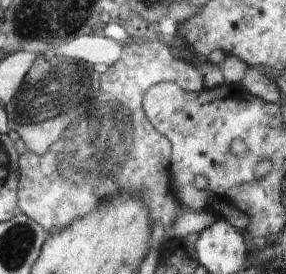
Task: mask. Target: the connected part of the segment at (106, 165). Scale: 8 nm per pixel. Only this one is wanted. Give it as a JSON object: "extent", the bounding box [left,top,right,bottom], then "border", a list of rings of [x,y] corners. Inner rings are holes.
{"extent":[19,36,203,233],"border":[[[161,36],[157,41],[148,41],[142,45],[130,45],[122,49],[122,55],[116,63],[108,67],[104,64],[96,64],[95,69],[102,69],[102,89],[98,95],[98,109],[90,113],[82,125],[74,125],[74,133],[70,129],[70,137],[62,137],[66,141],[58,145],[49,145],[50,149],[38,155],[26,151],[21,157],[21,191],[19,201],[22,214],[33,218],[48,233],[54,233],[65,228],[74,221],[74,217],[82,217],[93,211],[93,207],[108,196],[115,196],[120,192],[132,192],[141,197],[149,207],[149,214],[153,215],[154,221],[161,221],[165,229],[175,220],[182,211],[174,203],[174,192],[171,187],[172,168],[170,167],[172,156],[171,141],[162,135],[151,124],[143,110],[143,95],[154,84],[169,81],[176,82],[181,88],[190,92],[199,92],[203,87],[203,71],[187,56],[174,57]]]}

